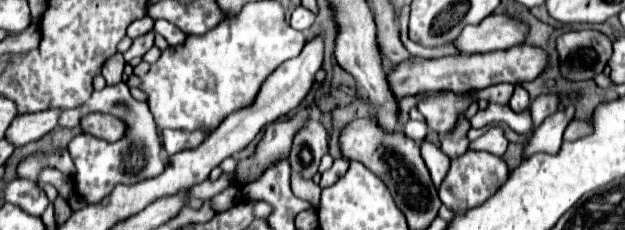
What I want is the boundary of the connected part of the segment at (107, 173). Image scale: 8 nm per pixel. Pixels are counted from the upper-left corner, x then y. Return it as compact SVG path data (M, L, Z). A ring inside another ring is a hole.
M123 82L117 86L105 86L99 92L95 90L87 104L83 104L75 110L65 110L63 116L59 116L59 126L61 128L79 126L79 120L91 112L105 112L105 114L117 116L119 120L123 120L127 124L127 132L121 140L117 140L113 144L99 140L95 136L83 136L83 134L75 136L69 142L69 154L77 168L75 188L85 200L89 200L89 204L97 204L99 200L109 196L117 184L135 184L135 182L153 178L163 172L157 124L149 112L149 106L143 102L137 102Z

